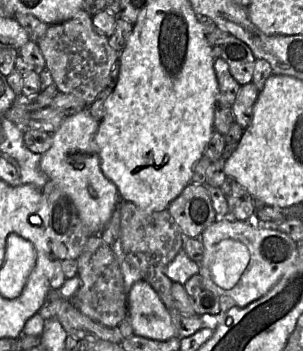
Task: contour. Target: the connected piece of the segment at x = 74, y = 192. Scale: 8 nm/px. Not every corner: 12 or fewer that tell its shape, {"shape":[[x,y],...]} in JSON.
{"shape":[[87,108],[52,134],[39,167],[92,235],[120,202]]}

